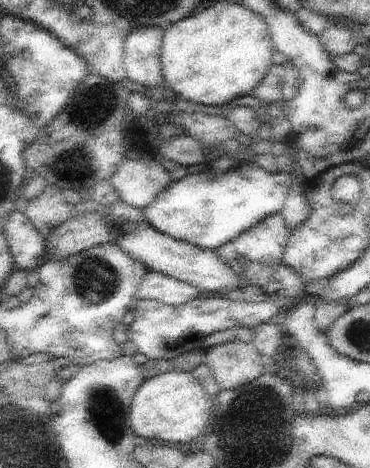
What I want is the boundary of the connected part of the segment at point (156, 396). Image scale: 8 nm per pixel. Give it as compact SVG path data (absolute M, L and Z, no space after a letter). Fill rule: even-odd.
M163 372L139 386L131 400L129 422L135 436L165 440L169 444L185 448L187 442L191 442L205 430L213 402L215 398L205 392L201 382L193 378L191 372Z

